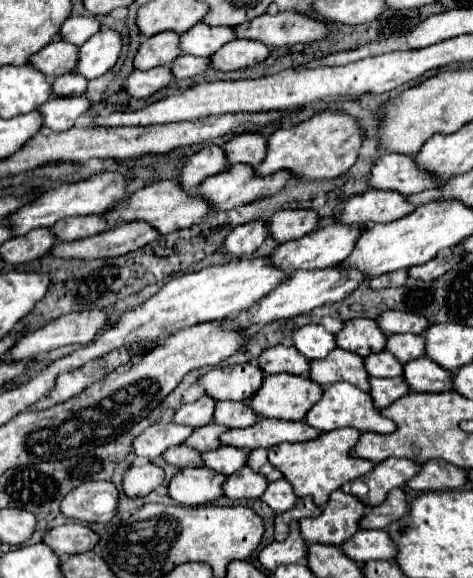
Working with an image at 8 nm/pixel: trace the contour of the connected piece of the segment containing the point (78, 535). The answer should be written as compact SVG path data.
M69 523L53 527L45 535L45 545L49 545L59 557L91 551L99 543L99 533L91 531L87 525Z

